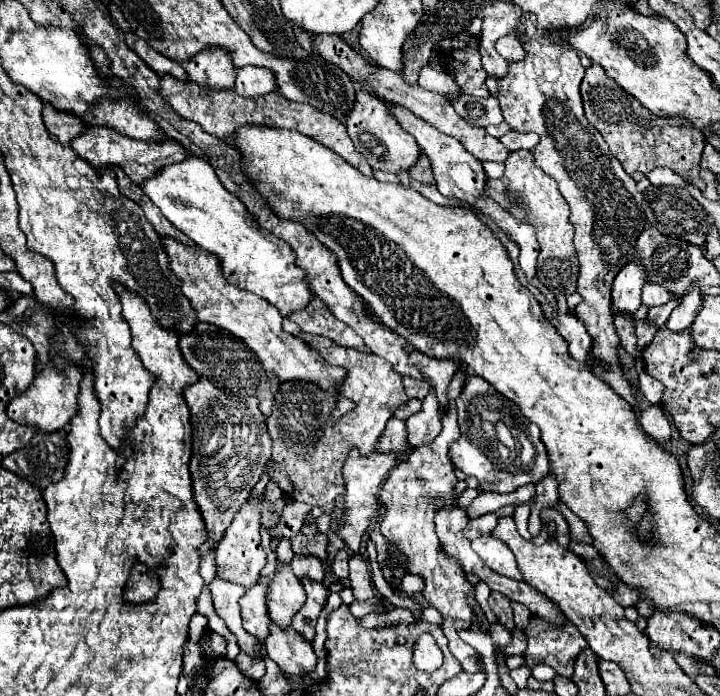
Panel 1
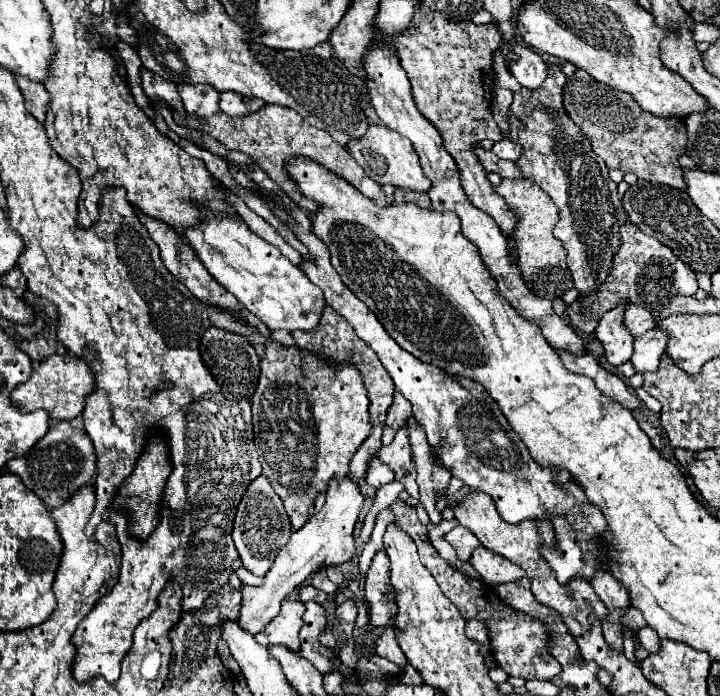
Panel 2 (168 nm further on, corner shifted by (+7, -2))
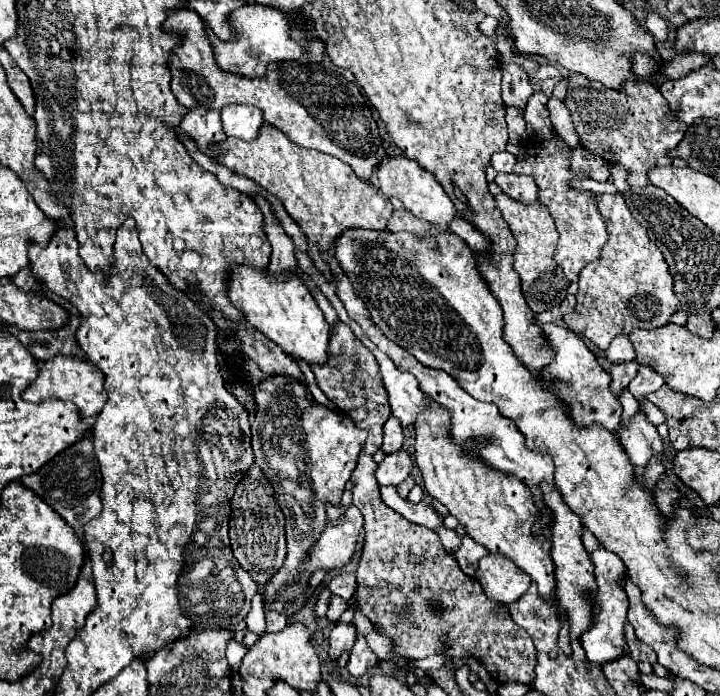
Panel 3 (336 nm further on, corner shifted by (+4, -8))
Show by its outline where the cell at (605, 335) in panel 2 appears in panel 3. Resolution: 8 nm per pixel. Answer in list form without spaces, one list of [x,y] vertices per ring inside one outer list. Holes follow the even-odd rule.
[[[631,361],[631,363],[613,363],[611,365],[611,391],[615,393],[615,395],[619,395],[621,393],[621,389],[625,389],[627,385],[629,385],[629,381],[637,375],[637,369],[639,369],[639,365],[635,363],[635,361]]]

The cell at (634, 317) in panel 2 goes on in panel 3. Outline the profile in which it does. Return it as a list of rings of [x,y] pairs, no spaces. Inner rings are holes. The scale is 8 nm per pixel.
[[[617,335],[609,349],[605,351],[607,359],[611,363],[621,363],[621,361],[633,361],[635,359],[635,347],[631,347],[631,339],[629,335]]]

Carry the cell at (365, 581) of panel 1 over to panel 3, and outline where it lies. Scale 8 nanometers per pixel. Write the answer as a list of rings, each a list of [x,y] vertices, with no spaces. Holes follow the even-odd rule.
[[[335,623],[335,627],[329,633],[329,655],[331,659],[337,659],[341,651],[351,649],[357,641],[357,629],[353,623]]]

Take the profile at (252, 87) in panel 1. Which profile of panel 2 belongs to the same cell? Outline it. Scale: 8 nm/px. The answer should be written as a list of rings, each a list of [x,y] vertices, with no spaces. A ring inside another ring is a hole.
[[[222,93],[220,95],[220,111],[230,117],[246,117],[258,111],[262,105],[264,101],[252,99],[252,97],[240,97],[240,93]]]

